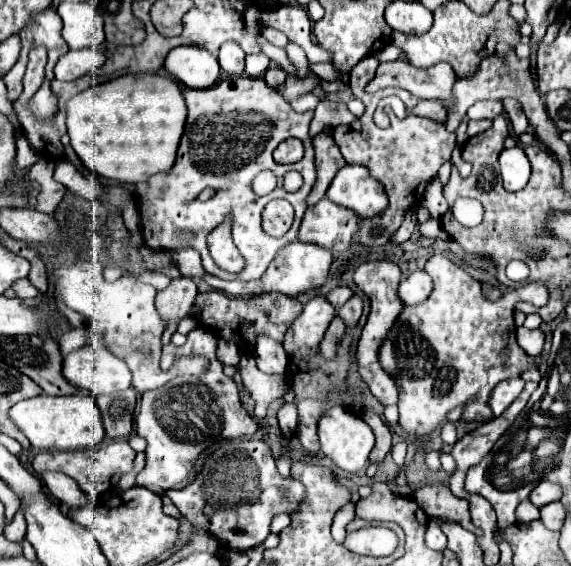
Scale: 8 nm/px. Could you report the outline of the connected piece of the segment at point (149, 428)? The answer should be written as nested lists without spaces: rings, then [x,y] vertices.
[[[194,328],[188,334],[188,342],[184,346],[164,346],[162,348],[162,362],[160,362],[162,370],[170,370],[172,362],[176,362],[182,356],[204,356],[210,362],[210,368],[200,376],[190,376],[190,378],[178,376],[178,378],[166,382],[162,388],[148,390],[142,394],[140,414],[136,418],[136,432],[138,432],[138,436],[142,436],[148,442],[148,446],[146,446],[146,468],[136,476],[136,484],[140,484],[140,486],[156,484],[164,490],[176,490],[176,488],[188,486],[190,470],[194,468],[196,458],[210,446],[210,442],[220,442],[222,438],[224,440],[244,438],[244,436],[252,436],[254,432],[258,431],[258,422],[248,416],[248,412],[244,410],[244,406],[238,400],[238,390],[236,390],[234,380],[222,372],[222,364],[216,358],[216,344],[218,344],[216,334],[212,334],[206,328]]]

